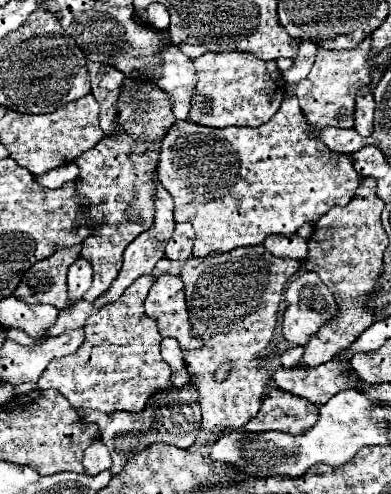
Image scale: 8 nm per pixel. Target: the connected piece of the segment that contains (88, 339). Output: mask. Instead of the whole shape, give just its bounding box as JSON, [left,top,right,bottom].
[37,274,171,414]

